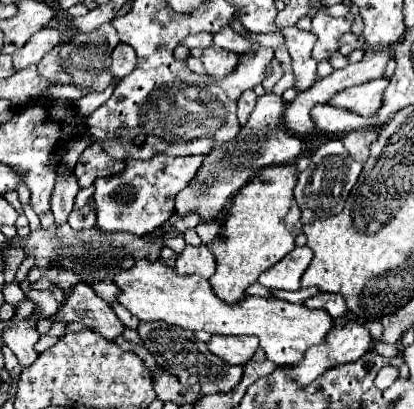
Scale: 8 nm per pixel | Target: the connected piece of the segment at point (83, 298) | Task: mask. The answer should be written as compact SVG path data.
M83 283L63 291L61 309L55 317L41 319L37 323L37 333L45 335L55 321L81 321L105 339L115 339L123 333L123 323L117 319L113 309L89 285Z

